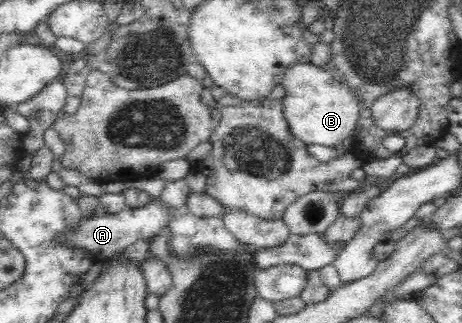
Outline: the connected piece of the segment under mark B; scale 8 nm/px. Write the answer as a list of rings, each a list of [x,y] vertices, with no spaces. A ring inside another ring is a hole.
[[[295,63],[288,66],[282,76],[284,97],[281,98],[282,114],[288,123],[290,134],[296,140],[309,144],[336,147],[346,143],[356,129],[360,103],[352,91],[320,66]]]

